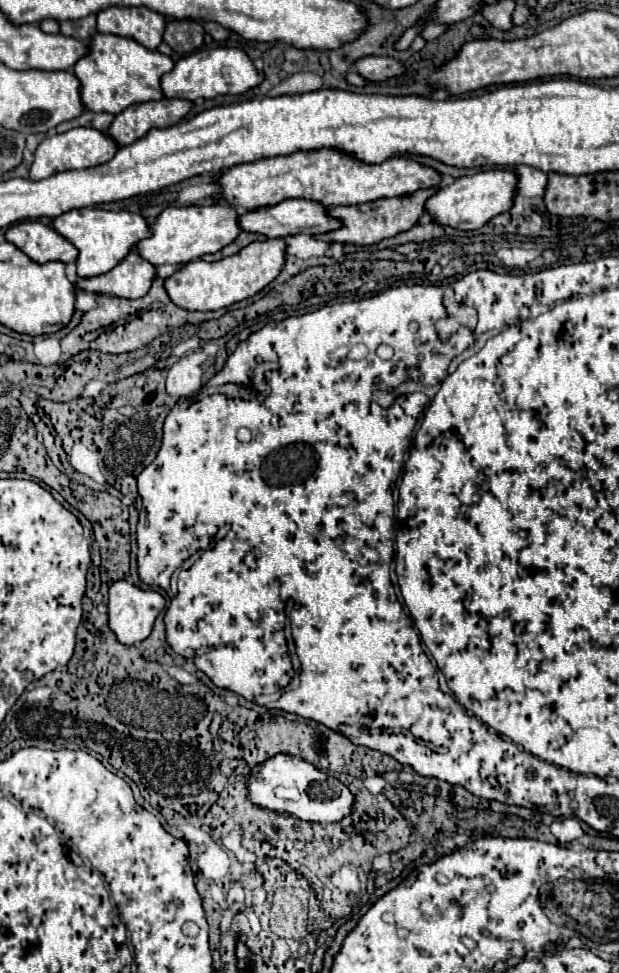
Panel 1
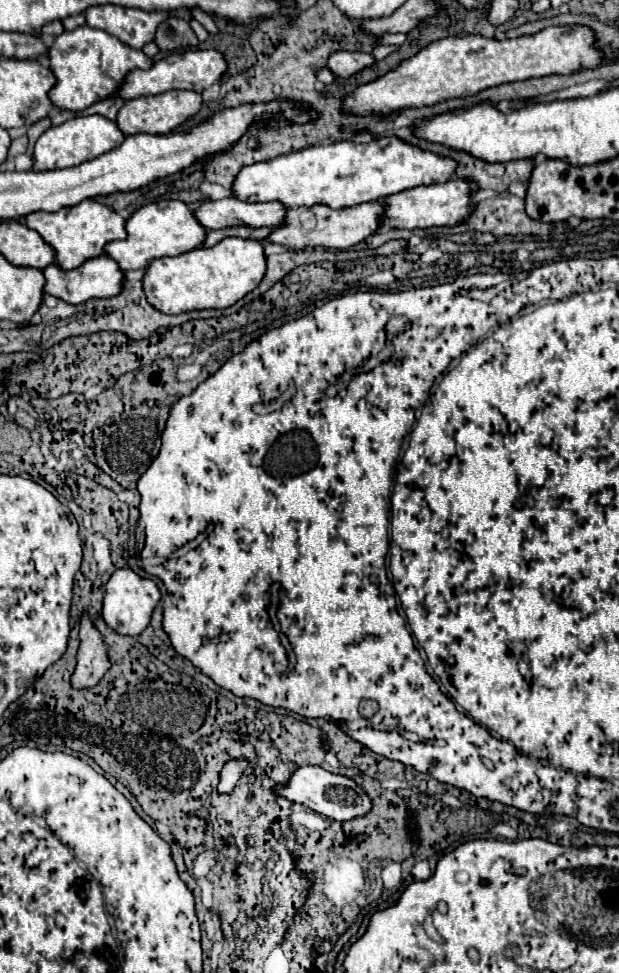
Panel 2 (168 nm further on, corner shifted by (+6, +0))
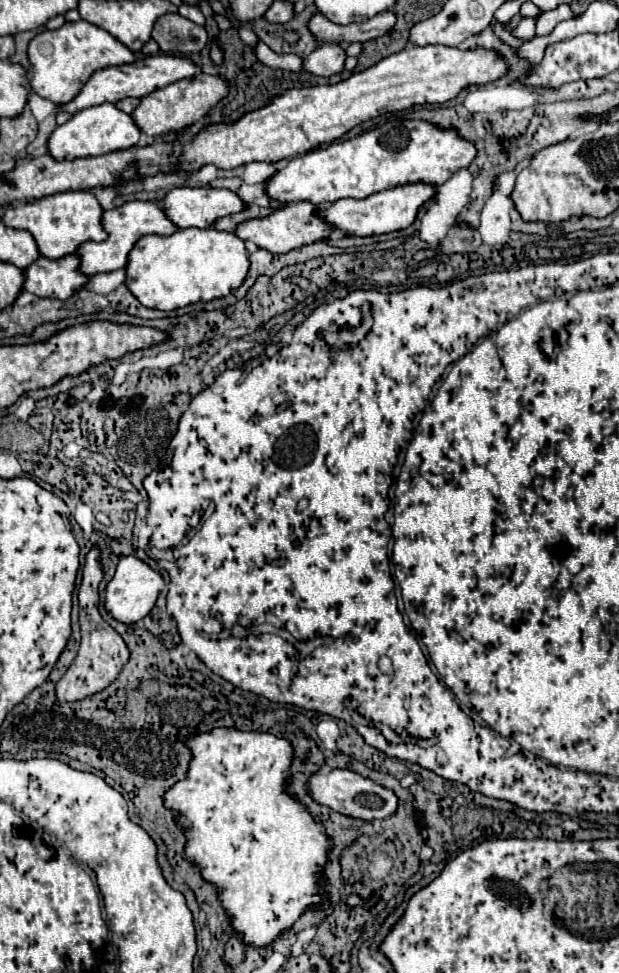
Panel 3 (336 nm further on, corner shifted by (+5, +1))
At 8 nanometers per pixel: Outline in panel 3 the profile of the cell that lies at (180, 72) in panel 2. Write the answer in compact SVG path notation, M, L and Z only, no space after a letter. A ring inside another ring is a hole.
M147 55L143 59L137 59L135 63L127 63L127 65L115 65L115 67L105 67L105 69L97 69L89 81L83 85L83 89L69 101L63 105L57 105L59 111L65 113L79 113L81 109L93 107L93 105L101 105L101 103L117 103L125 97L145 97L149 93L153 93L155 89L161 89L169 83L175 83L179 79L187 79L197 75L199 69L193 61L183 59L183 57L173 57L173 55Z

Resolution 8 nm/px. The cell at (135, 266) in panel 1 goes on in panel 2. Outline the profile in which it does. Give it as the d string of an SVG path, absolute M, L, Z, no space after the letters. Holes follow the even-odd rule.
M100 256L100 258L92 258L88 262L84 262L84 266L76 268L76 270L62 270L60 266L52 264L48 268L44 268L44 278L46 278L46 294L52 294L64 302L70 304L80 304L86 302L88 298L112 298L116 294L122 292L124 288L124 270L120 270L118 262L112 260L110 256Z

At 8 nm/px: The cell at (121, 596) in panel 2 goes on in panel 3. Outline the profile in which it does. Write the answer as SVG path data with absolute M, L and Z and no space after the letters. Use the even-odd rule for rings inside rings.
M129 555L129 557L121 557L119 559L119 565L117 565L117 571L113 575L113 579L107 583L107 589L105 589L105 609L121 623L137 623L141 621L155 605L157 601L157 595L161 593L165 581L163 581L163 575L155 569L151 569L145 561L137 559L135 555Z

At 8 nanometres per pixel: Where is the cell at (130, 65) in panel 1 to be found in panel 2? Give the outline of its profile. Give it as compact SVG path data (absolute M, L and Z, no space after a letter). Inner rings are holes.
M80 26L72 32L60 34L50 46L48 56L50 68L58 80L48 96L58 108L64 110L86 110L100 100L116 96L132 70L148 70L154 64L152 58L148 58L142 50L130 48L122 44L116 36L90 26Z

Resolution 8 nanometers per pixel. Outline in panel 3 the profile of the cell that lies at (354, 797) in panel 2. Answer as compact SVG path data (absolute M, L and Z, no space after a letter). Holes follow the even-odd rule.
M333 769L329 773L315 773L309 779L309 793L317 803L327 805L341 815L363 819L363 821L375 821L375 819L385 819L393 815L397 811L397 801L399 801L391 789L363 775L357 775L349 769Z

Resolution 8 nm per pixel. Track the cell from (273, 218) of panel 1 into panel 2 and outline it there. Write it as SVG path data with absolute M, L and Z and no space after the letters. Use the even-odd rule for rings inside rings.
M234 196L222 200L206 200L196 208L196 218L208 230L248 226L278 228L284 224L286 206L282 202L242 202Z

